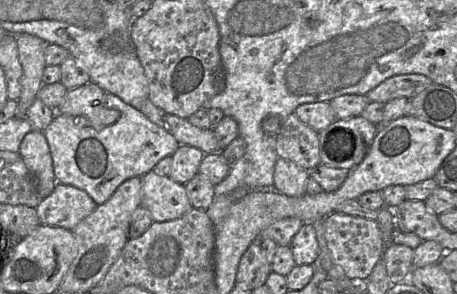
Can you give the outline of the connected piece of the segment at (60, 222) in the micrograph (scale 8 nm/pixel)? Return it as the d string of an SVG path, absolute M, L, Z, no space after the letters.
M57 183L53 192L43 198L36 209L41 224L73 230L80 221L95 211L97 206L86 191Z

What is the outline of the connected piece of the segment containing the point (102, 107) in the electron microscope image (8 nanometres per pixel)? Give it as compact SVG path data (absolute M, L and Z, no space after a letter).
M93 82L68 90L56 113L87 118L101 130L114 124L120 112L106 106L106 92Z

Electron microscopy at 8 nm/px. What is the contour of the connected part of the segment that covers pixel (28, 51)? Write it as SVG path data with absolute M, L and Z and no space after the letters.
M29 34L16 36L19 61L22 66L22 93L18 99L18 116L25 116L43 85L46 67L45 49L49 43Z

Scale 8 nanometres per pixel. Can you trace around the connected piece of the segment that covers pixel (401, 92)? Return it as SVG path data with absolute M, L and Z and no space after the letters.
M401 74L392 76L366 94L369 102L383 104L399 97L411 99L432 84L423 74Z

